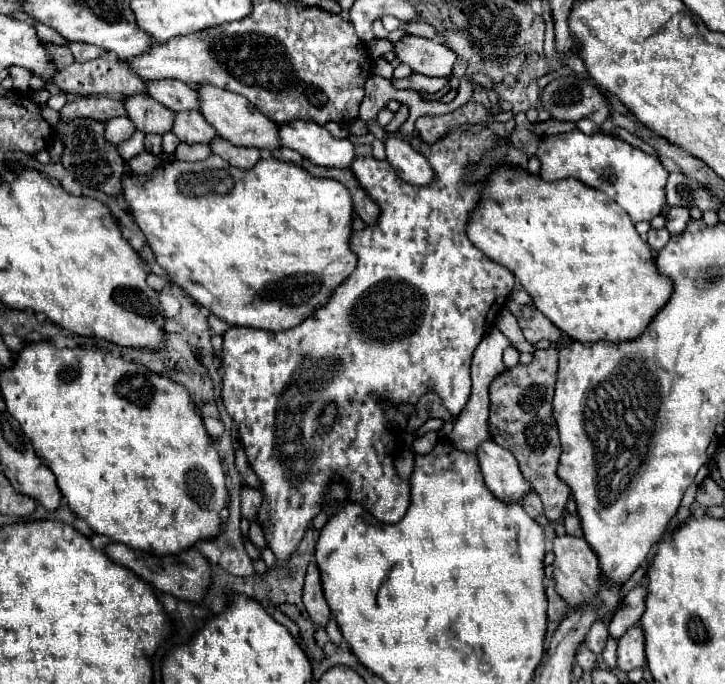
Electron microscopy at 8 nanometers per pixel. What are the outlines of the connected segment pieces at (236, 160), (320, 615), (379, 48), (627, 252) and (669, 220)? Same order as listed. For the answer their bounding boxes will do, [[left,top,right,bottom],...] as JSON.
[[210,137,260,169],[304,559,330,625],[368,39,394,59],[466,165,672,343],[666,205,690,235]]

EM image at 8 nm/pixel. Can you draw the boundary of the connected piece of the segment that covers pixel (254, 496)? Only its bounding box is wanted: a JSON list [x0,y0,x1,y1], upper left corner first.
[242,487,262,523]

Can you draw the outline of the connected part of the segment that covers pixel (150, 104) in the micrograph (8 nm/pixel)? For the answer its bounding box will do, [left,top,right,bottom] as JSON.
[124,95,176,135]

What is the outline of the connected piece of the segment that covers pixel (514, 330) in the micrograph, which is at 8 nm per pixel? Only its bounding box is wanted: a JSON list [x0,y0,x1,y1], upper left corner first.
[496,309,534,353]

